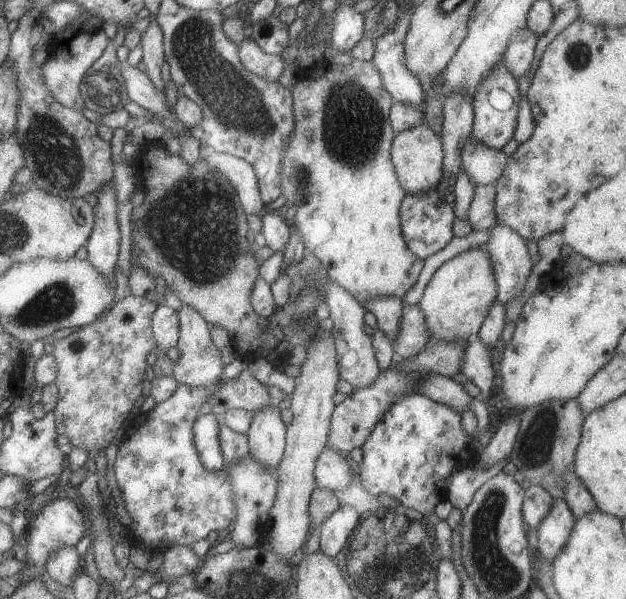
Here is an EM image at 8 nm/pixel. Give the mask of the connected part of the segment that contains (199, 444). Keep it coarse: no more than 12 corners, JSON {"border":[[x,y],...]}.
{"border":[[201,414],[193,442],[210,471],[223,467],[218,416]]}

